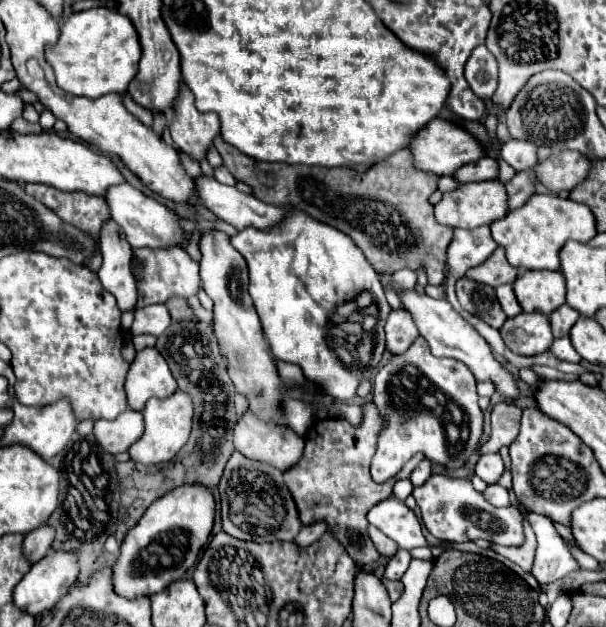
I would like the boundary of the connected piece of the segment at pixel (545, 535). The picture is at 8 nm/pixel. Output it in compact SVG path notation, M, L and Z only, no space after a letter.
M526 513L524 515L530 523L530 527L536 533L538 549L536 559L532 567L532 575L540 585L562 579L574 571L580 571L578 561L570 553L568 543L562 539L562 535L556 531L554 523L542 515Z

